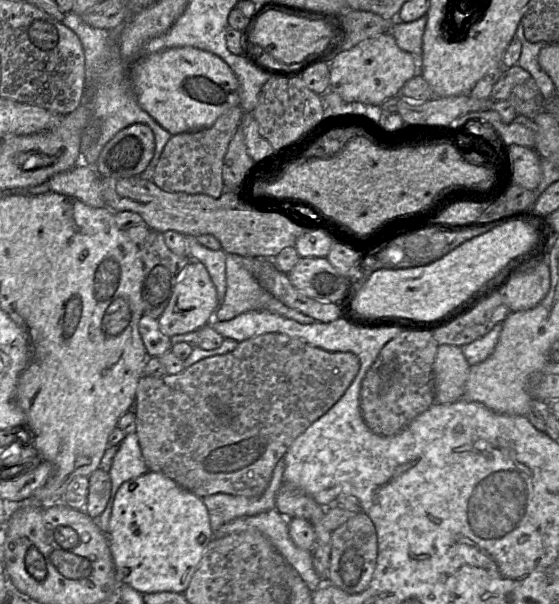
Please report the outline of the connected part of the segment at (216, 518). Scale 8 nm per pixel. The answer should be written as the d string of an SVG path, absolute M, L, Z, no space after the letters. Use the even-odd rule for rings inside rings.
M283 457L277 462L267 489L259 497L217 493L201 498L208 509L212 531L215 533L221 525L238 517L257 515L275 508L276 494L283 483L284 471Z

